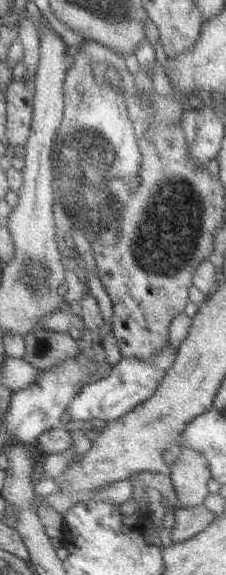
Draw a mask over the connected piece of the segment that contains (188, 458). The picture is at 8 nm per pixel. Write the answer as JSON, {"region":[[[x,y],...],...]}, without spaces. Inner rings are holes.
{"region":[[[182,449],[175,454],[178,457],[169,466],[169,479],[178,507],[187,508],[202,504],[207,495],[206,482],[210,479],[206,461],[196,450]]]}

